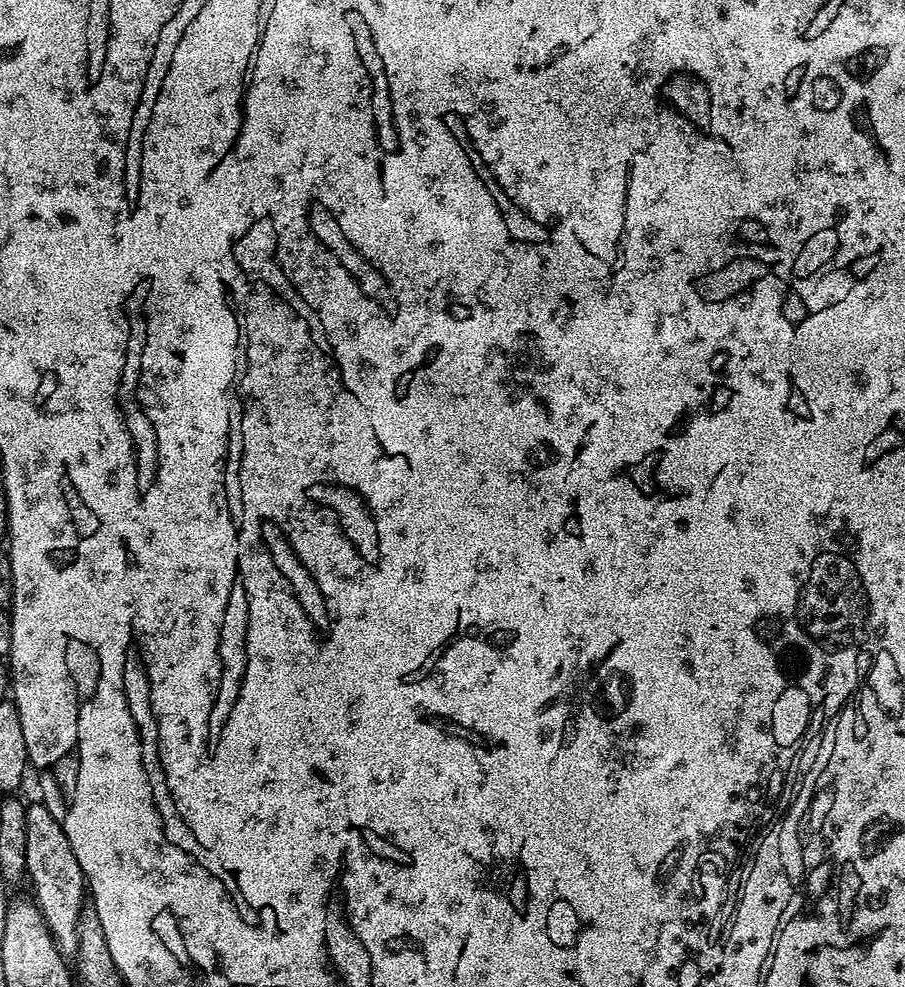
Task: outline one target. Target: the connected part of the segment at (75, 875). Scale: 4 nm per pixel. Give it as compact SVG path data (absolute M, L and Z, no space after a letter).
M36 802L28 804L25 812L28 867L26 880L27 883L32 883L31 895L50 930L56 948L65 958L72 958L75 957L78 946L78 924L85 911L84 904L86 908L86 885L82 866L78 866L78 858L74 858L74 850L70 850L66 830L62 830L60 821L50 814L48 807L42 802Z

